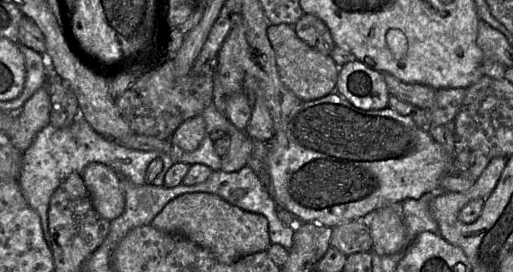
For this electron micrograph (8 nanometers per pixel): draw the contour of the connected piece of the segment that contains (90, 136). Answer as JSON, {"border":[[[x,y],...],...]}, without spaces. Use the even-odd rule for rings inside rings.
{"border":[[[79,114],[73,123],[66,128],[58,129],[49,124],[37,134],[30,147],[23,152],[22,169],[18,183],[28,205],[39,215],[43,236],[50,246],[48,228],[50,199],[69,175],[73,173],[81,175],[88,164],[100,163],[113,169],[120,177],[130,180],[135,185],[143,185],[149,164],[157,158],[161,158],[163,161],[165,170],[162,173],[167,173],[174,164],[174,160],[169,155],[156,151],[130,149],[117,141],[107,139],[98,134]]]}

